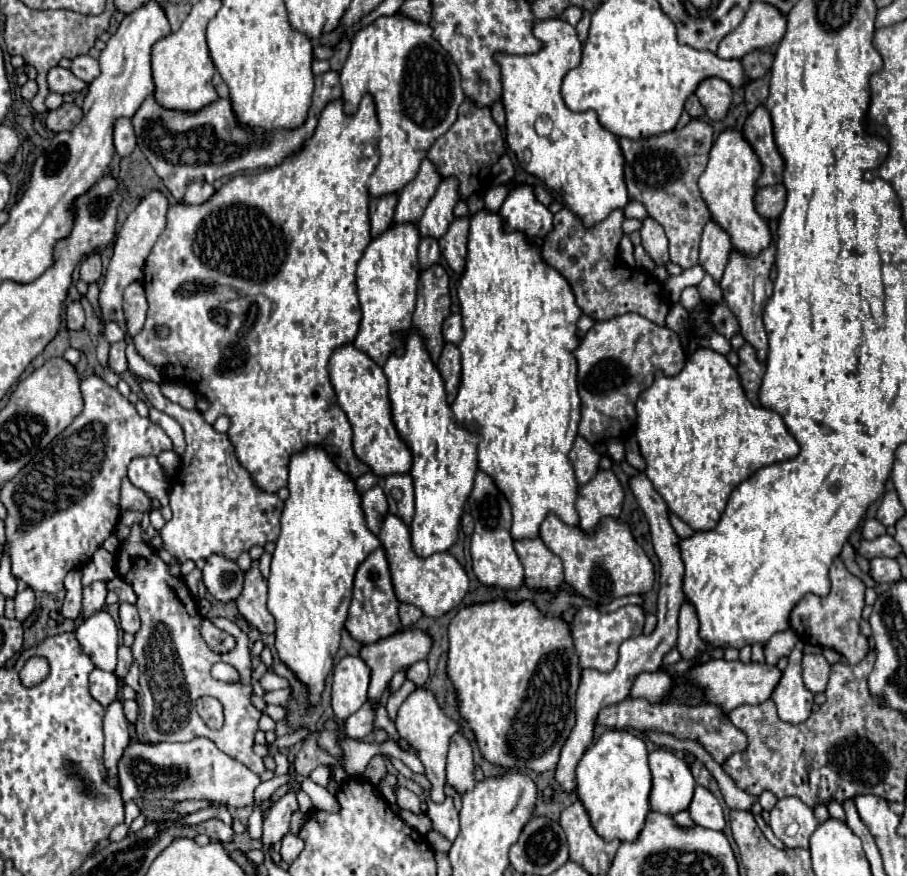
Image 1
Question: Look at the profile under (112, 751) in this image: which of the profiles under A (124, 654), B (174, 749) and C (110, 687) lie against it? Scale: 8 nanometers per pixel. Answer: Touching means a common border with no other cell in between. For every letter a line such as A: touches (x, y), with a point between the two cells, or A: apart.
A: apart
B: touches (118, 764)
C: touches (112, 702)

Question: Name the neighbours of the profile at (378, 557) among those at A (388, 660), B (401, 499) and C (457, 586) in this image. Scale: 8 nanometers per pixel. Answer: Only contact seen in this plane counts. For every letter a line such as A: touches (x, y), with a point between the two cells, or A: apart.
A: touches (383, 638)
B: apart
C: touches (390, 574)

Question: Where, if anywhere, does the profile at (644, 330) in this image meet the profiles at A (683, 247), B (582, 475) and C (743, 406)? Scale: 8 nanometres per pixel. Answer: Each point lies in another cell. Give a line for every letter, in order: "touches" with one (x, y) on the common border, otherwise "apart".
A: apart
B: touches (585, 440)
C: touches (649, 386)

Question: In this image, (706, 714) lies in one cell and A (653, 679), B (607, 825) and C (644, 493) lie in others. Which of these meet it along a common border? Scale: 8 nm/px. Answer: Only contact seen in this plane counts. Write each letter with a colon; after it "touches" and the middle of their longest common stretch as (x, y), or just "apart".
A: touches (646, 699)
B: touches (624, 729)
C: touches (608, 706)

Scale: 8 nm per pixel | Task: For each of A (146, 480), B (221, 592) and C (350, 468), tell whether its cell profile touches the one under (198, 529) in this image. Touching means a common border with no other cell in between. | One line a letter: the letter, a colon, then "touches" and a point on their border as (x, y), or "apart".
A: touches (169, 494)
B: touches (221, 556)
C: touches (245, 468)

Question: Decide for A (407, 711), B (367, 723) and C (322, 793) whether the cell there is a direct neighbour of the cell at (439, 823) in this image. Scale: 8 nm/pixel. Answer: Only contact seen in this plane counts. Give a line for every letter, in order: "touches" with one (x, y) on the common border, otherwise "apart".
A: touches (438, 802)
B: apart
C: apart

